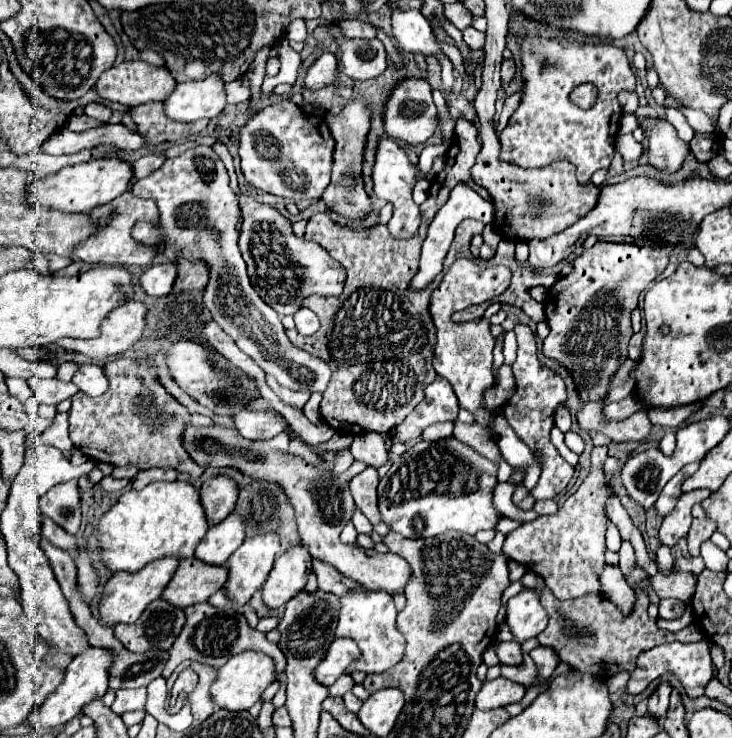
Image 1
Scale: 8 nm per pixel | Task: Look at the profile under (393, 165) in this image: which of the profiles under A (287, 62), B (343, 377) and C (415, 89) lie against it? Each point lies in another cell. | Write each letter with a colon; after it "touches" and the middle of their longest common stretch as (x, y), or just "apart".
A: apart
B: touches (412, 235)
C: touches (390, 137)

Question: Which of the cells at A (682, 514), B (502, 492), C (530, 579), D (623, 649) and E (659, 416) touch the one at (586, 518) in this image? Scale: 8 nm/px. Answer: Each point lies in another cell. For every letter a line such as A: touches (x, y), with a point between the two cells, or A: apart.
A: apart
B: touches (529, 521)
C: touches (538, 575)
D: touches (569, 599)
E: apart

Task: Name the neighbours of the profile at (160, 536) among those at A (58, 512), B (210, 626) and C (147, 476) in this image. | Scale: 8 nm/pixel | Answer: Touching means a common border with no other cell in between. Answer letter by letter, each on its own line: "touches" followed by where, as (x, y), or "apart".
A: apart
B: apart
C: touches (154, 481)

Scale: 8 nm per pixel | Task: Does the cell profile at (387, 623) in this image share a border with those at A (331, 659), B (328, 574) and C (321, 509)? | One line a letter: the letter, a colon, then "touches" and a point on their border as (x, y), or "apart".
A: touches (358, 649)
B: touches (350, 591)
C: touches (375, 590)

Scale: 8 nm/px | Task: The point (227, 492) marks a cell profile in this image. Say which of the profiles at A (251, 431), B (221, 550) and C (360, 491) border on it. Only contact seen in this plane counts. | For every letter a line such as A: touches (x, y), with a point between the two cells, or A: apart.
A: apart
B: touches (222, 519)
C: apart

